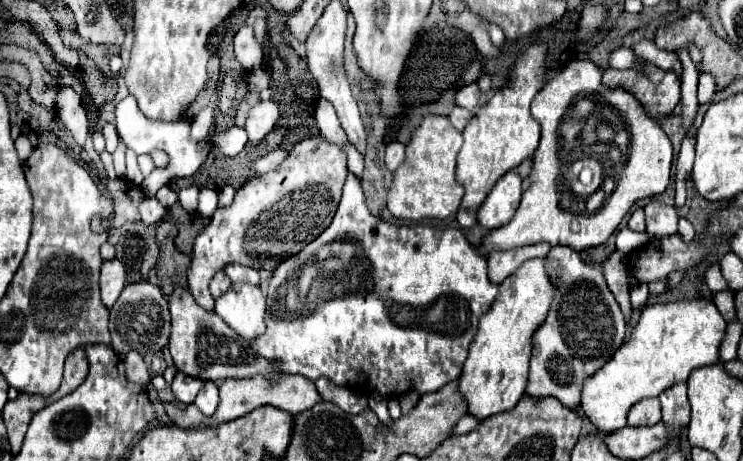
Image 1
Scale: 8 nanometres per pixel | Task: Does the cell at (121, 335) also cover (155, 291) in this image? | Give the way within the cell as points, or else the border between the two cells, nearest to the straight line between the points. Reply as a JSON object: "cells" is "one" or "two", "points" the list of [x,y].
{"cells":"one","points":[[134,304]]}

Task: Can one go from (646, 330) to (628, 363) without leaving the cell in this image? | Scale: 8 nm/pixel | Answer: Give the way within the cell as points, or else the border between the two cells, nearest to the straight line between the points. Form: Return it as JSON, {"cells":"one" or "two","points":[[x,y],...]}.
{"cells":"one","points":[[646,353]]}

